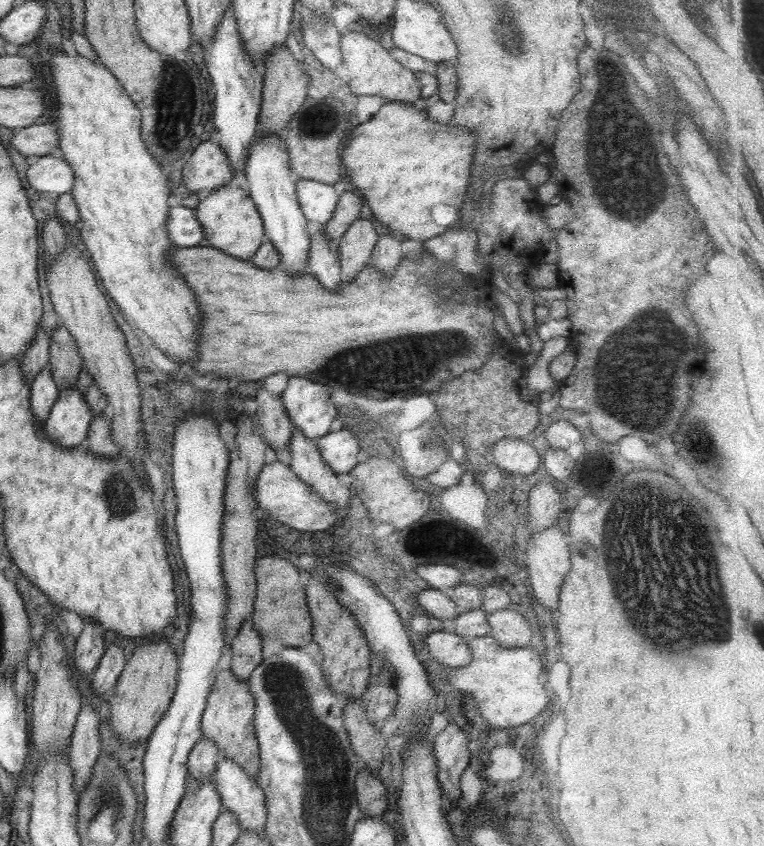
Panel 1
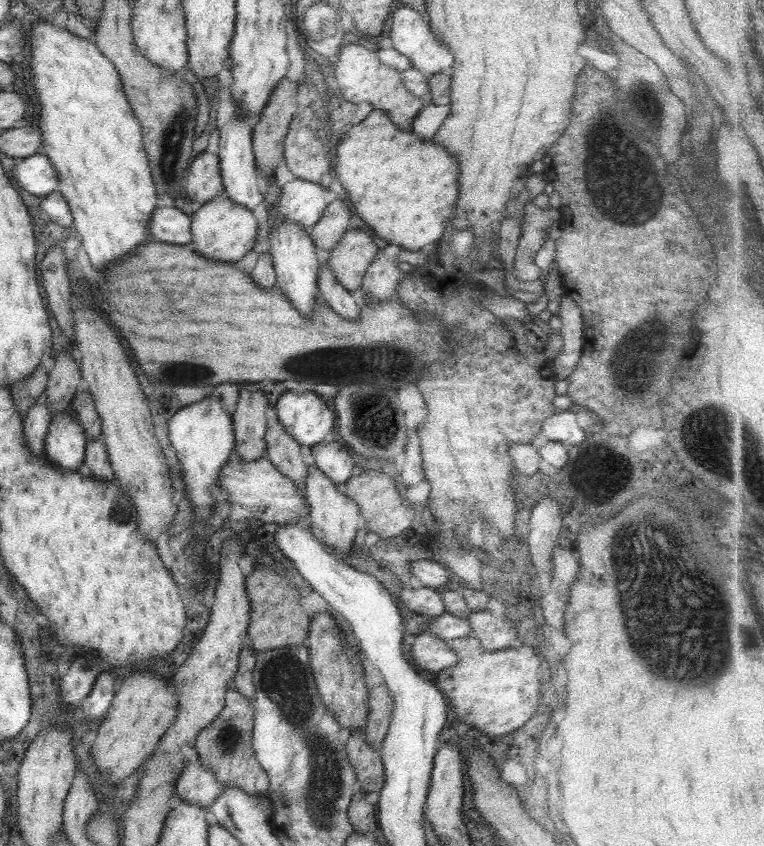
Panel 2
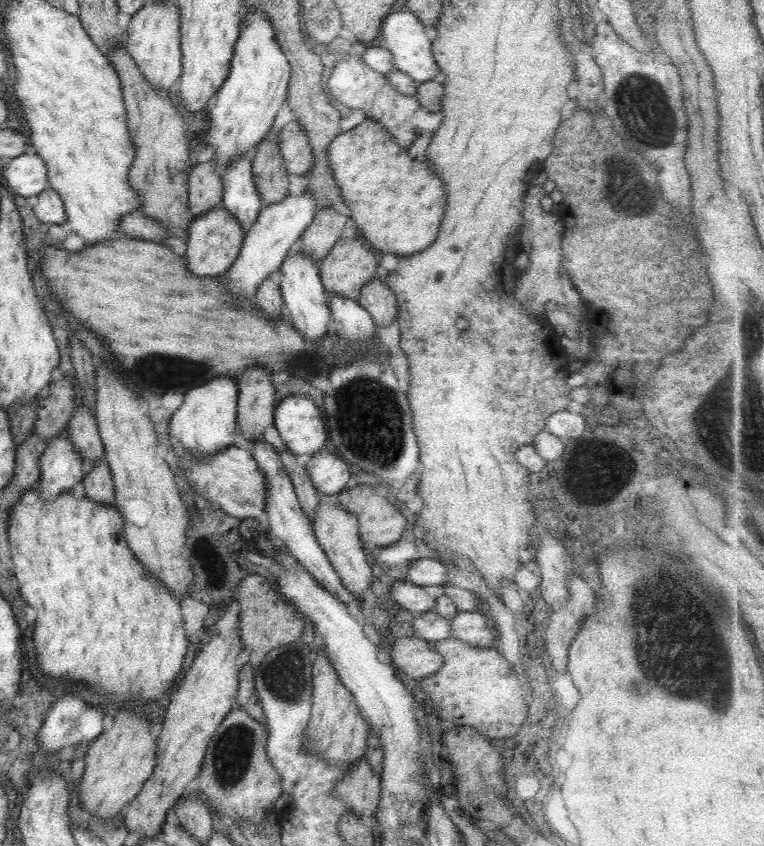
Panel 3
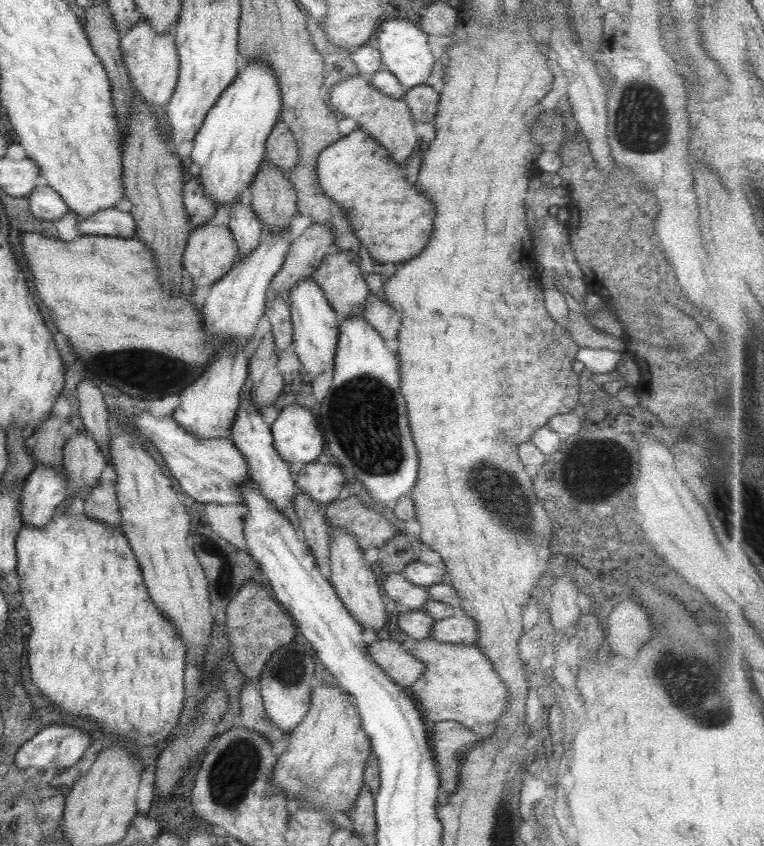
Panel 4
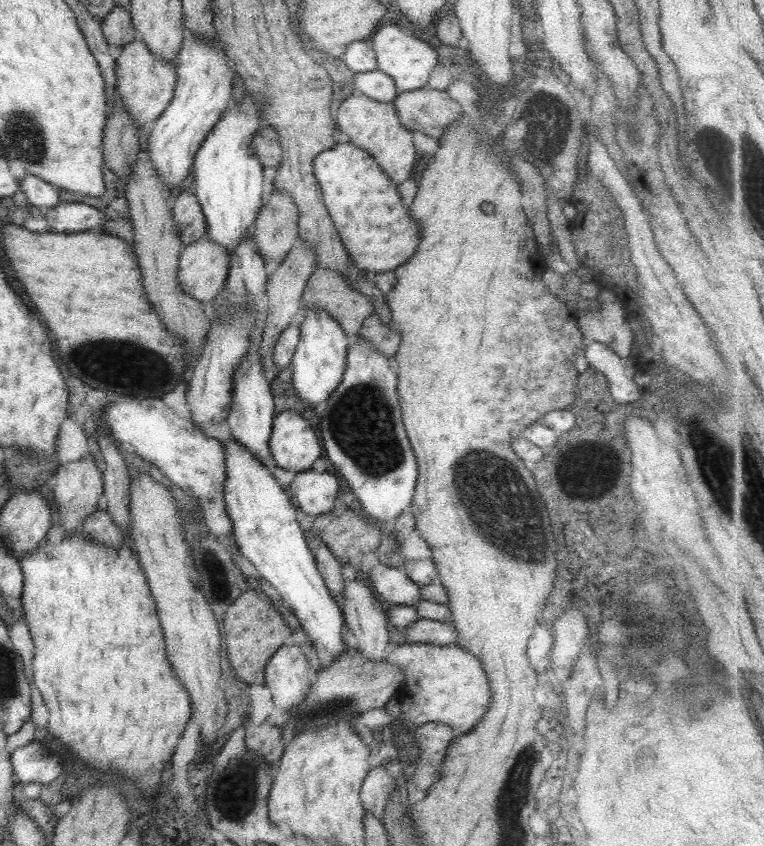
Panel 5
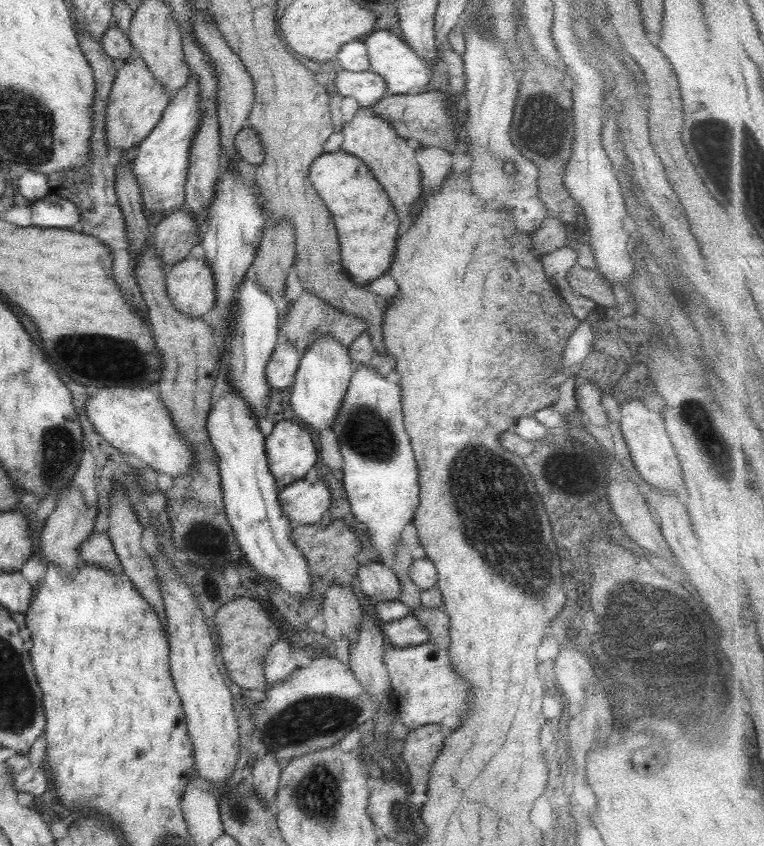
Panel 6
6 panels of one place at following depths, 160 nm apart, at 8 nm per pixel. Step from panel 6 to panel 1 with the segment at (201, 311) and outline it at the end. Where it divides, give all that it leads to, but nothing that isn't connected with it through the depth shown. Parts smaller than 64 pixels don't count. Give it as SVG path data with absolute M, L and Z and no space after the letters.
M224 185L211 191L194 208L194 215L203 230L203 246L216 248L239 260L249 258L263 240L263 224L256 206L249 196L239 188Z

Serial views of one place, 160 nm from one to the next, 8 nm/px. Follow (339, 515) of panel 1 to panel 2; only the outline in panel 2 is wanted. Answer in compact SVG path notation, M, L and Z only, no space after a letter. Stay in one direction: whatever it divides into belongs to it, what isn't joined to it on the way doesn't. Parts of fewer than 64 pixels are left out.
M231 456L226 463L219 473L217 486L227 494L229 505L237 504L249 510L253 518L277 525L297 523L305 518L301 506L305 500L301 490L287 477L282 476L268 460L259 457L257 460L247 462Z

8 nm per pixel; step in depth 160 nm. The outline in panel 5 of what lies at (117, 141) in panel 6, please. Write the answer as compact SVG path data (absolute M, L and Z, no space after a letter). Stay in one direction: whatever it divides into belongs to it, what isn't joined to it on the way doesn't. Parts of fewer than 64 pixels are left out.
M139 38L123 46L119 56L114 59L116 98L137 129L143 124L157 120L169 104L176 80L174 66L173 60L163 60L153 56Z

